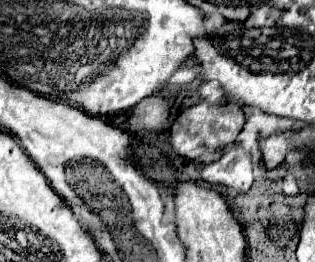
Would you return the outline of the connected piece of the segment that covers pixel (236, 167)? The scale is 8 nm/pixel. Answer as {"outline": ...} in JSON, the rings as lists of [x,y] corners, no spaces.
{"outline":[[[235,144],[217,162],[201,170],[201,180],[209,184],[223,184],[237,192],[247,192],[253,184],[253,156],[241,144]]]}

